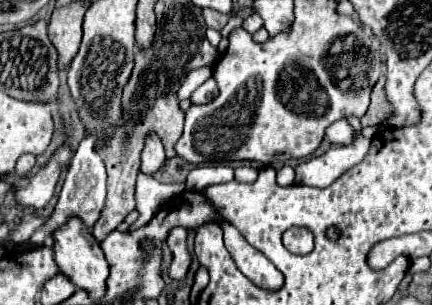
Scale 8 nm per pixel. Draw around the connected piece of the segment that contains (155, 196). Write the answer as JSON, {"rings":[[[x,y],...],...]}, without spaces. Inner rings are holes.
{"rings":[[[140,172],[136,180],[136,210],[140,212],[140,216],[128,228],[128,232],[134,232],[140,226],[144,226],[160,210],[160,204],[168,202],[168,198],[172,196],[178,196],[182,190],[184,184],[162,184],[156,182],[152,176],[144,176]]]}

